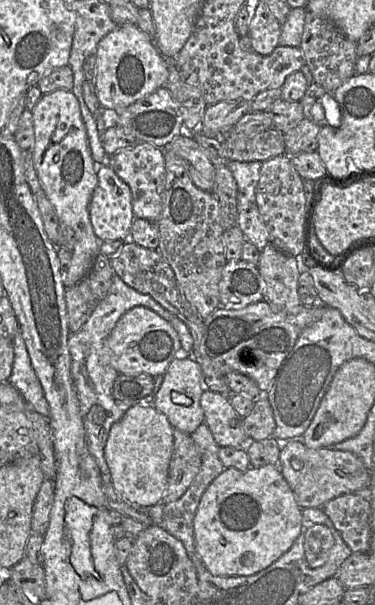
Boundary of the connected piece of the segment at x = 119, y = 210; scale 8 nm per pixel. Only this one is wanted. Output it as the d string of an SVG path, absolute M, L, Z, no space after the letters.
M103 165L97 176L98 184L89 205L90 220L94 233L100 241L127 241L136 218L132 210L131 189L110 166Z

